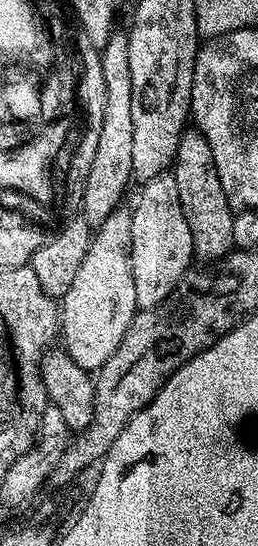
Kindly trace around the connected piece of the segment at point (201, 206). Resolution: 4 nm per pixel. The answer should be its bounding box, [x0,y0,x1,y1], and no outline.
[171,128,235,259]

